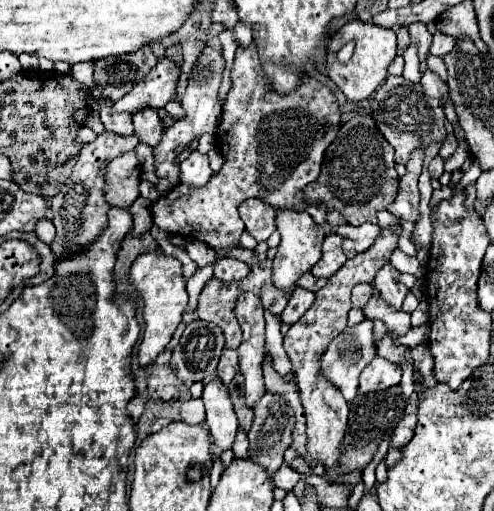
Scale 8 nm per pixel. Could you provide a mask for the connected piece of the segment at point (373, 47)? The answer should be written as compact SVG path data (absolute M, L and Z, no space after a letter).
M354 19L336 31L334 41L330 43L330 49L338 49L338 45L344 45L346 41L356 41L352 59L344 65L338 65L338 61L330 61L330 65L326 65L326 71L328 71L328 77L338 85L338 89L350 101L362 101L370 97L370 93L376 91L376 87L386 79L386 69L396 57L396 33L376 23L364 23L360 19Z

